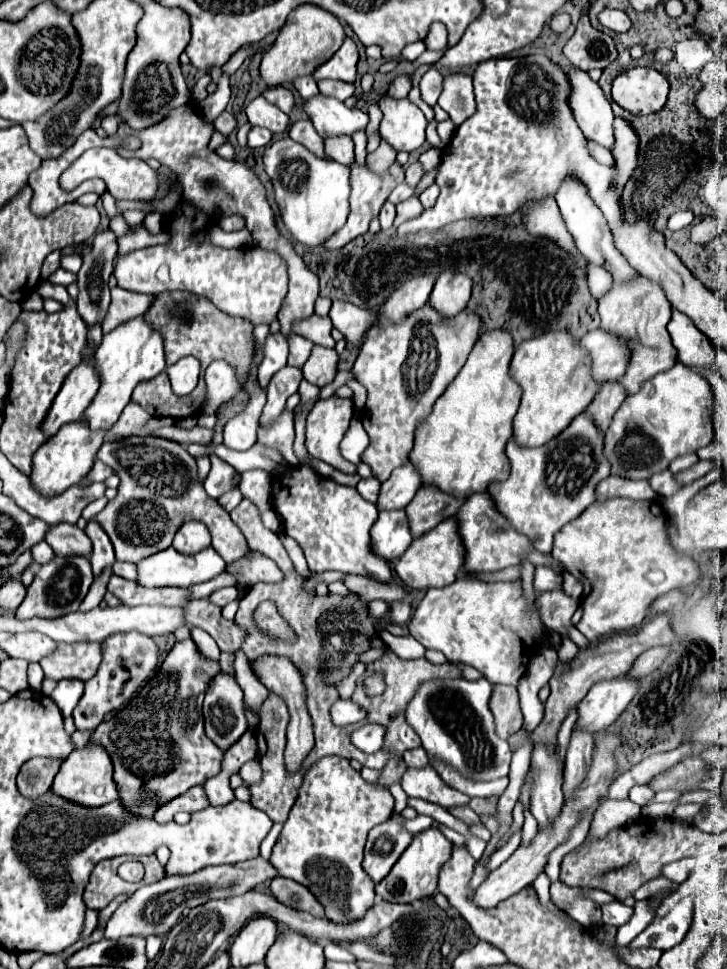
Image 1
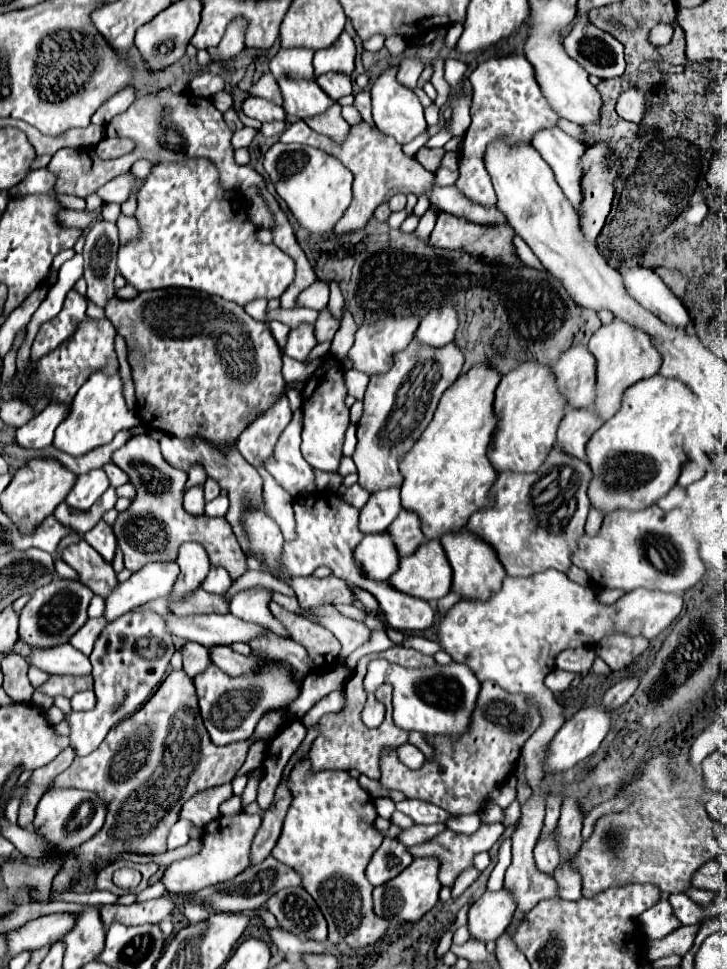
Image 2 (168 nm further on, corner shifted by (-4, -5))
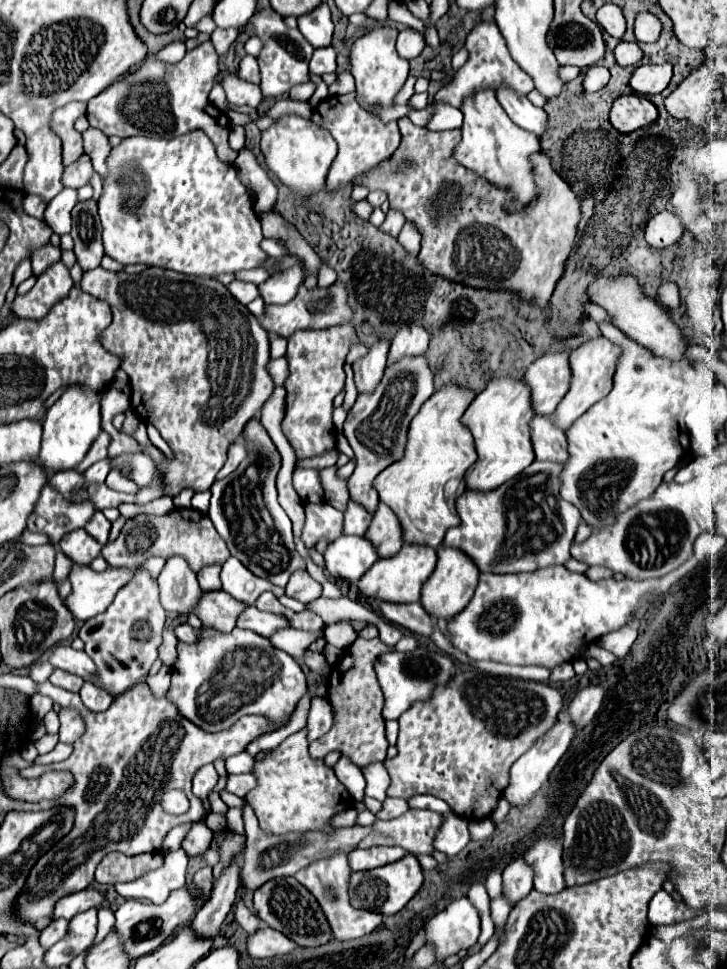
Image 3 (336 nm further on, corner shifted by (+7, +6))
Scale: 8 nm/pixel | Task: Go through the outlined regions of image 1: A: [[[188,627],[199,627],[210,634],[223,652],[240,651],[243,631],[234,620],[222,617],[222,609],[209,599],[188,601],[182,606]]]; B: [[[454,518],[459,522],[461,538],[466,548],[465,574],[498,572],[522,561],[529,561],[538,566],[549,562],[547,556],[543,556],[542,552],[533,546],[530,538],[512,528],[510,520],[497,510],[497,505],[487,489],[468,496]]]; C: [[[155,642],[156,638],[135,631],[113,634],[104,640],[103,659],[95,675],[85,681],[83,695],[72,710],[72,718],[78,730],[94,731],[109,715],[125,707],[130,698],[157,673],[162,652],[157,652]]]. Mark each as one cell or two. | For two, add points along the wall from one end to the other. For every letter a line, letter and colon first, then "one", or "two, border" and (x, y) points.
A: one
B: one
C: one

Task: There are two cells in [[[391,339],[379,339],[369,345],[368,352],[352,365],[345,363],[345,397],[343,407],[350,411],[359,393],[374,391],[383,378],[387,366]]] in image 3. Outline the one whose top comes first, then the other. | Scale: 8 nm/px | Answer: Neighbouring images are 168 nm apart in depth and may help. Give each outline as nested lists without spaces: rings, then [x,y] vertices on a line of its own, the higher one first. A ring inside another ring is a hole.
[[[379,339],[369,345],[368,352],[358,358],[351,366],[354,372],[355,388],[359,393],[374,391],[383,378],[387,366],[387,357],[390,351],[391,339]]]
[[[345,363],[345,366],[343,367],[345,372],[345,397],[344,397],[344,404],[343,407],[346,411],[350,411],[351,406],[356,401],[356,398],[358,397],[358,389],[355,388],[355,382],[354,382],[354,372],[352,369],[352,366],[350,364]]]

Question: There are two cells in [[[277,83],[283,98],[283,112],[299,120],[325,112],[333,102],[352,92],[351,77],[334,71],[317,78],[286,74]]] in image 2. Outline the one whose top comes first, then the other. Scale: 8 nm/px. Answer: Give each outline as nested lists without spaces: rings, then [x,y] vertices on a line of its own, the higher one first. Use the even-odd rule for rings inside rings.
[[[331,71],[320,75],[316,80],[321,90],[325,91],[325,94],[330,99],[333,99],[333,102],[337,102],[340,98],[351,95],[351,77],[345,73]]]
[[[292,74],[277,80],[283,98],[283,112],[299,120],[321,114],[333,105],[325,91],[318,86],[316,78],[298,78]]]

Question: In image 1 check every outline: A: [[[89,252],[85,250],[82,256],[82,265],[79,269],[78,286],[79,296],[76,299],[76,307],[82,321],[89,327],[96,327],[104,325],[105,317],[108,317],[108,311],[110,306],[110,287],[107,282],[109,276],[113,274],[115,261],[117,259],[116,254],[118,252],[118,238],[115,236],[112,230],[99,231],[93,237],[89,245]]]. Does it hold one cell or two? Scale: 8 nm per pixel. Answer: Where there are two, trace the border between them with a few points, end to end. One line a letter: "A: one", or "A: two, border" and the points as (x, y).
A: one

